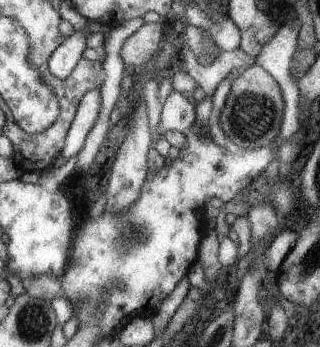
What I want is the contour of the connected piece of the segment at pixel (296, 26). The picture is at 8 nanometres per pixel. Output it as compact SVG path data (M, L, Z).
M298 18L281 23L275 37L273 37L269 43L265 44L265 47L263 47L261 53L259 53L255 59L255 63L267 71L269 75L272 75L273 79L275 79L275 81L277 81L280 85L281 94L285 104L285 107L283 107L283 119L279 129L279 135L275 138L273 143L271 143L270 148L276 147L279 143L281 143L281 141L291 137L291 135L296 133L301 127L301 124L299 123L298 108L301 101L301 93L299 92L297 80L290 74L293 64L293 53L295 53L298 48L297 39L300 29L301 21Z

